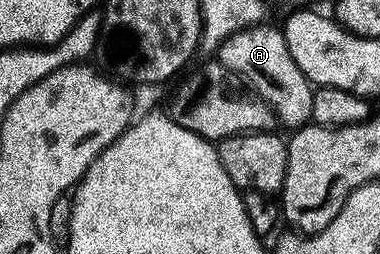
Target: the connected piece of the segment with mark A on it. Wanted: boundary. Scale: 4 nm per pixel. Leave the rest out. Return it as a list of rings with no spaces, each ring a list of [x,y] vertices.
[[[256,25],[254,29],[244,29],[231,35],[231,39],[220,47],[219,61],[272,107],[282,126],[296,131],[312,122],[315,86],[292,58],[284,32],[280,28],[272,29],[271,25]]]

